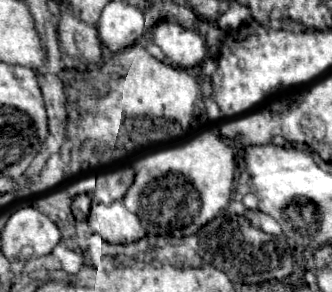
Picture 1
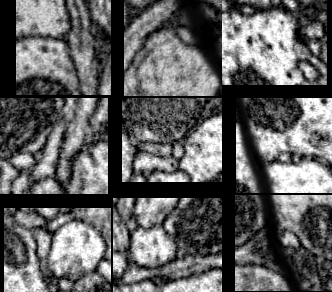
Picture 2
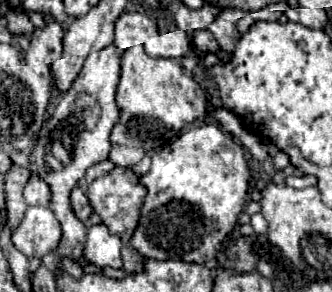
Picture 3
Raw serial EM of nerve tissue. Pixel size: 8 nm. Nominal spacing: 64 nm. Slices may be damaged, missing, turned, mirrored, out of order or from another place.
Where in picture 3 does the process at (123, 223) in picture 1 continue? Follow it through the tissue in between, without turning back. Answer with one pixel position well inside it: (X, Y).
(103, 250)

